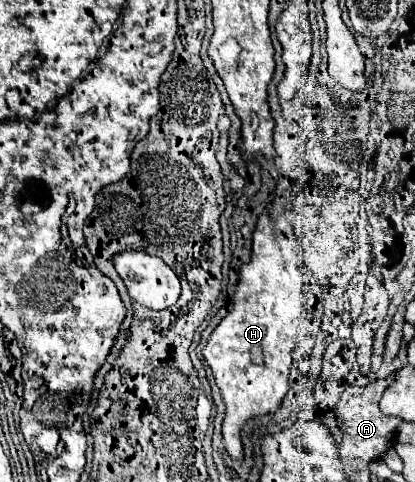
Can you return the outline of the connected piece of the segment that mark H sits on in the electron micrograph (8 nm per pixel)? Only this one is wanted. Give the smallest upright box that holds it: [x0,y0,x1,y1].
[202,213,306,463]

